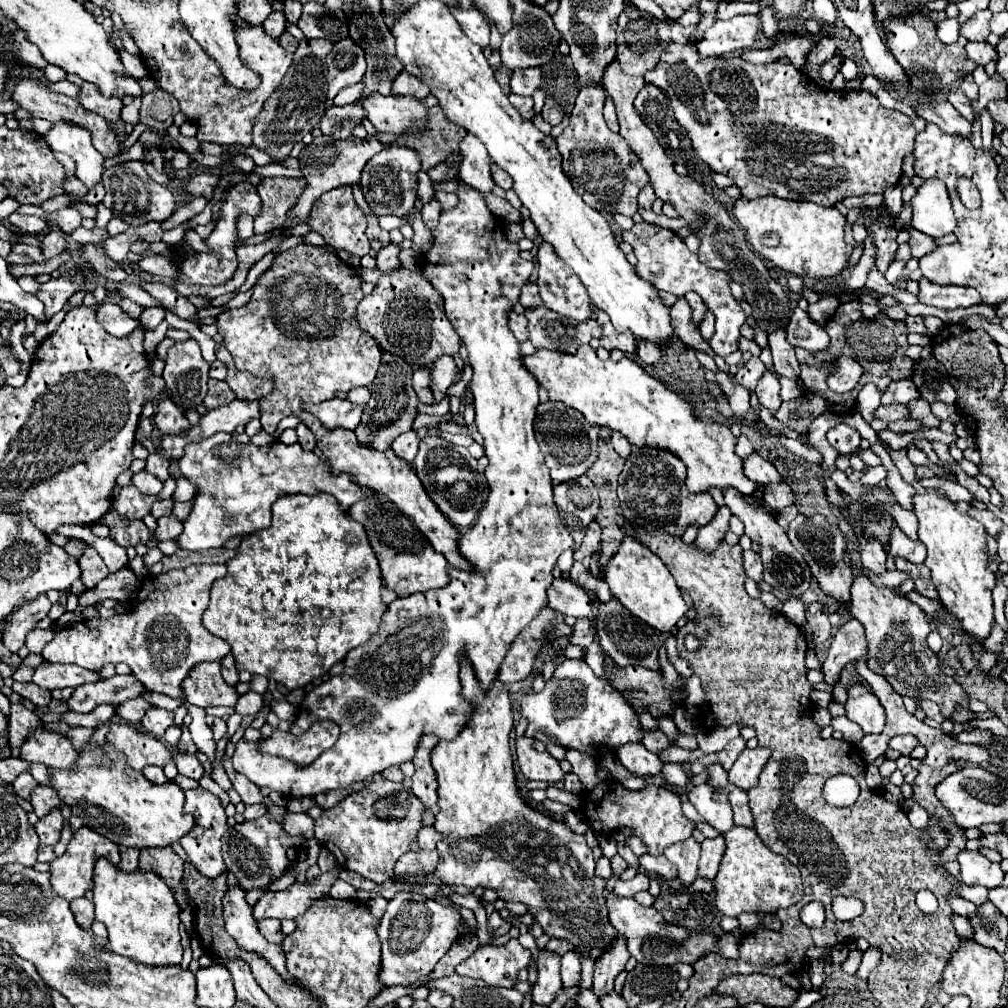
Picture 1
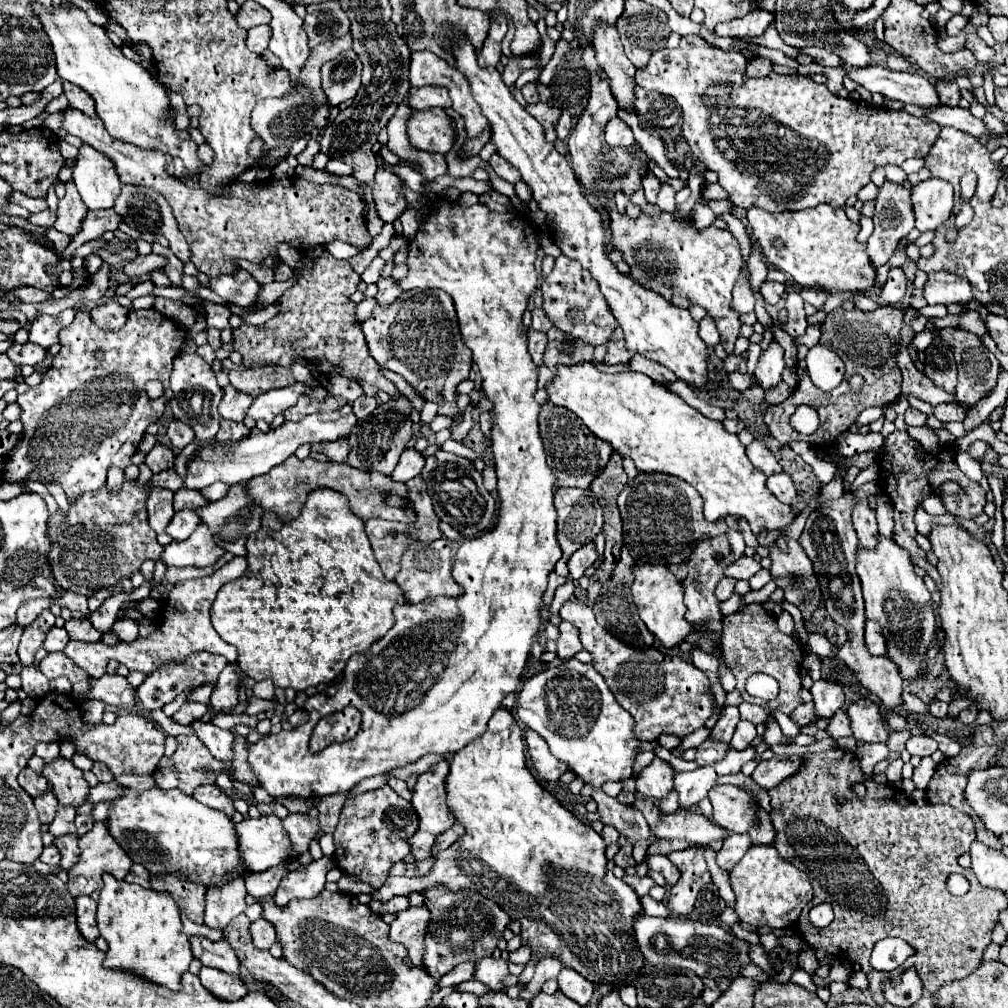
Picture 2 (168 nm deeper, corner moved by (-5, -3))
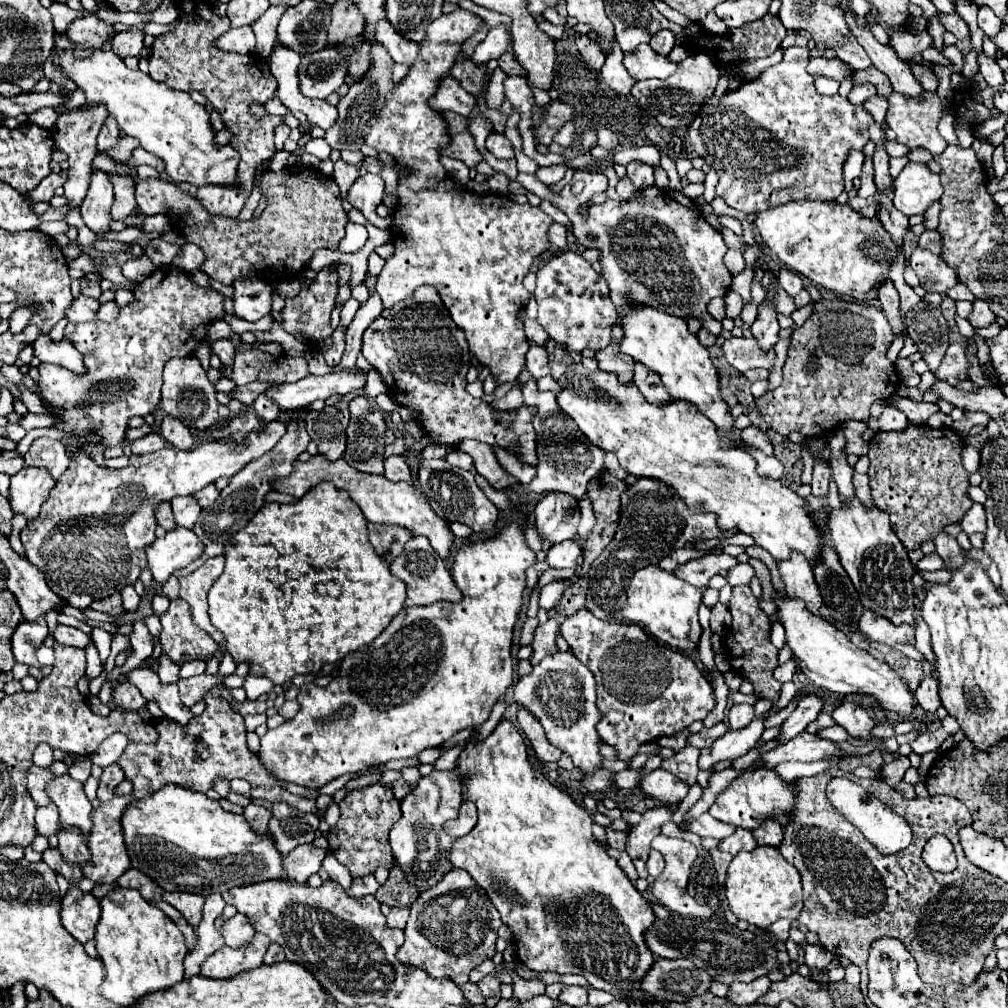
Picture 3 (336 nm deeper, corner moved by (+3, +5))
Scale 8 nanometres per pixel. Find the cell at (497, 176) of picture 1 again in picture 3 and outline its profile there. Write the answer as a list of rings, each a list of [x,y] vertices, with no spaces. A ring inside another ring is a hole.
[[[492,132],[486,140],[486,150],[492,152],[496,158],[514,158],[514,150],[512,150],[512,142],[498,132]]]

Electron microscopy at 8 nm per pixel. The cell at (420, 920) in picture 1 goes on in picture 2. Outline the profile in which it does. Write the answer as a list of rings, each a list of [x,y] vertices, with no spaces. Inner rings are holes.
[[[410,906],[400,912],[390,924],[390,942],[406,946],[412,966],[422,966],[422,946],[426,938],[426,926],[430,924],[430,910],[426,906]]]

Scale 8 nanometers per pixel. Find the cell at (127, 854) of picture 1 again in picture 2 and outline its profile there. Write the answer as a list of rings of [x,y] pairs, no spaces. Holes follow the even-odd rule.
[[[132,864],[132,868],[130,868],[130,872],[126,874],[126,882],[134,882],[134,884],[140,884],[140,886],[144,886],[144,888],[148,888],[150,884],[148,884],[148,878],[150,878],[150,872],[142,866],[142,864]]]

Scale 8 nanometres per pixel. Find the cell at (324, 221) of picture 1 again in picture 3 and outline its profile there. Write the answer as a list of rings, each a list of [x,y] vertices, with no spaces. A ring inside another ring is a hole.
[[[302,164],[282,168],[280,172],[266,170],[260,176],[260,188],[262,194],[268,196],[268,206],[260,218],[246,222],[210,216],[198,198],[188,196],[174,182],[160,178],[134,178],[138,210],[146,216],[166,214],[172,228],[182,234],[186,242],[192,242],[204,250],[206,262],[202,264],[202,272],[226,286],[232,286],[238,278],[264,278],[280,282],[284,280],[284,272],[300,274],[306,268],[296,268],[296,264],[306,266],[316,250],[338,248],[348,222],[336,182],[316,168]]]

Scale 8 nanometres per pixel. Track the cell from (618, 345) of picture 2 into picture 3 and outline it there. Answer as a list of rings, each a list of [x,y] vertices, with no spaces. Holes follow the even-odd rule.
[[[612,340],[610,346],[606,346],[604,350],[596,352],[596,362],[598,362],[600,370],[616,374],[620,382],[630,382],[632,380],[634,360],[620,352],[620,346],[618,346],[616,340]]]

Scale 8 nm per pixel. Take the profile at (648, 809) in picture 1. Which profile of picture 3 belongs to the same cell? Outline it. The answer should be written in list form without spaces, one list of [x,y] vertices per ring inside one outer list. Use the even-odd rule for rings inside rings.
[[[702,814],[698,820],[690,822],[690,832],[698,834],[698,836],[710,836],[710,838],[728,838],[730,834],[736,832],[736,826],[718,822],[716,818],[712,818],[710,814]]]

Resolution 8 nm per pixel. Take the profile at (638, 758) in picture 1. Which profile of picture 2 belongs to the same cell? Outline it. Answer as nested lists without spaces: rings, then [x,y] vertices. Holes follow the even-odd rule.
[[[654,758],[646,768],[636,772],[636,790],[652,800],[662,800],[674,788],[674,770],[666,760]]]

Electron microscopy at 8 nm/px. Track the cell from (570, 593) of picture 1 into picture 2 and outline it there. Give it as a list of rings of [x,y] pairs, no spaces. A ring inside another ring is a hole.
[[[568,600],[560,608],[562,620],[572,622],[580,630],[582,646],[594,656],[594,668],[604,676],[606,684],[634,720],[634,734],[638,740],[656,740],[660,734],[676,734],[680,738],[692,734],[712,714],[712,700],[708,692],[708,678],[680,656],[666,656],[656,648],[630,648],[610,632],[606,632],[594,618],[590,606]]]

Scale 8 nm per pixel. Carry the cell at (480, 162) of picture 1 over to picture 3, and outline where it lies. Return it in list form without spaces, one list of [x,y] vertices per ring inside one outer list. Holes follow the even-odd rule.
[[[382,18],[382,22],[378,22],[374,38],[378,38],[378,42],[382,42],[382,46],[386,46],[388,54],[394,58],[394,62],[406,64],[410,66],[416,56],[418,56],[418,44],[414,44],[412,40],[402,38],[386,18]]]

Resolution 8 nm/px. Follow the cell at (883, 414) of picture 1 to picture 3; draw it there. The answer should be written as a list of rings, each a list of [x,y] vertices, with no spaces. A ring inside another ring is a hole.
[[[900,398],[898,404],[896,404],[906,416],[908,420],[912,420],[914,424],[926,424],[926,420],[936,414],[934,410],[934,404],[926,404],[926,402],[916,402],[916,400],[910,400],[910,398]]]

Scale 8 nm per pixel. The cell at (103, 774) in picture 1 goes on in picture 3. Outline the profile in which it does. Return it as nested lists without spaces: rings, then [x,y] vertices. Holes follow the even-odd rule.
[[[168,784],[154,792],[154,796],[134,802],[122,816],[122,828],[132,868],[152,878],[166,892],[192,892],[206,898],[212,892],[226,892],[234,886],[262,880],[286,880],[286,872],[282,870],[284,856],[278,854],[274,840],[268,834],[254,834],[242,814],[224,812],[216,800],[182,786]]]

